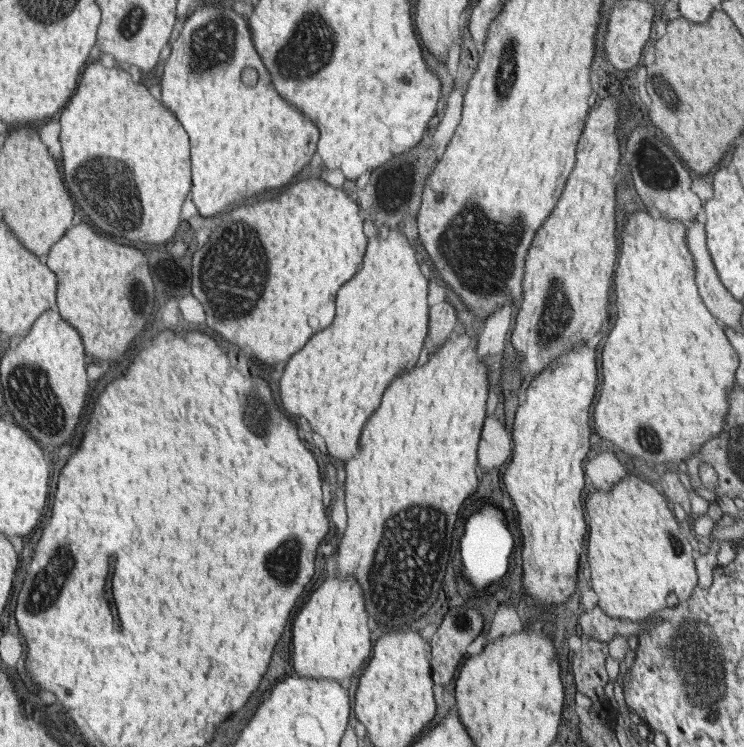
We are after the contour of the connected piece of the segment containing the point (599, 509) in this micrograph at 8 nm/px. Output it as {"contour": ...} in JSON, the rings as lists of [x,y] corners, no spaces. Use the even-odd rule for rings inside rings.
{"contour":[[[624,476],[624,480],[614,484],[612,490],[596,490],[594,494],[588,498],[587,502],[587,514],[588,514],[588,526],[591,528],[591,535],[588,538],[588,562],[590,562],[592,588],[598,595],[599,607],[606,613],[610,618],[620,618],[631,621],[642,621],[649,618],[664,608],[672,608],[676,604],[680,604],[683,600],[686,600],[688,596],[692,594],[692,591],[697,586],[697,572],[695,570],[695,559],[692,557],[692,548],[690,552],[682,552],[682,554],[676,554],[676,548],[674,548],[674,536],[672,532],[664,526],[664,522],[670,522],[664,514],[660,514],[658,506],[666,506],[666,500],[664,500],[663,493],[658,489],[657,485],[652,481],[649,481],[642,476]]]}

